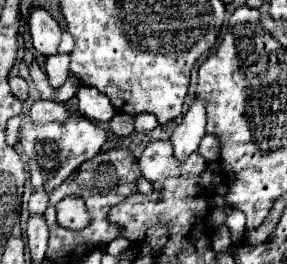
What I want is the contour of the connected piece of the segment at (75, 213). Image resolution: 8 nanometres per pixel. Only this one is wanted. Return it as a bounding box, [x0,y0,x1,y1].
[56,195,89,229]

